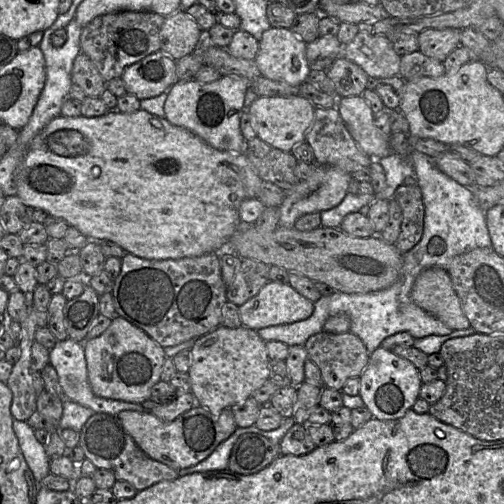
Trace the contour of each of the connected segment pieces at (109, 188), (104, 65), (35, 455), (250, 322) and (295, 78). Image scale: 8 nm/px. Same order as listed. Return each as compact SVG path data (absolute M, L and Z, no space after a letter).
M143 109L133 113L110 110L98 117L66 117L59 115L52 119L31 141L23 162L17 169L16 190L22 202L33 209L41 209L49 216L65 220L77 228L88 239L109 240L122 247L127 253L140 258L181 259L197 257L211 252L221 252L241 223L239 207L243 200L257 198L262 179L256 173L246 154L234 154L217 150L189 130L171 124L165 117L158 117Z
M120 11L103 14L82 27L80 50L95 65L105 82L121 77L124 70L144 57L160 51L163 15L149 11Z
M14 419L13 430L29 468L36 481L40 483L50 473L50 458L46 453L46 447L37 440L35 430L26 421Z
M268 282L259 293L239 306L242 326L260 330L309 318L314 303L299 294L289 283Z
M271 27L263 33L254 61L262 76L300 87L311 71L306 46L292 30Z

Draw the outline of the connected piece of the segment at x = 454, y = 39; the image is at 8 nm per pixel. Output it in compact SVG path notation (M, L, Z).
M426 29L417 35L419 50L425 56L443 62L461 43L461 29Z

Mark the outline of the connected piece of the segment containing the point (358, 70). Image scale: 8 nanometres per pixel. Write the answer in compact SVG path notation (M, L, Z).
M342 55L326 70L326 74L333 81L341 98L362 96L371 80L360 66Z

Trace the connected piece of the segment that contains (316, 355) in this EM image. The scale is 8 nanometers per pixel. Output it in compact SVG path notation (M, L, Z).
M321 331L309 337L304 344L308 358L320 369L324 386L341 391L350 378L360 377L370 358L362 340L351 332L333 334Z

